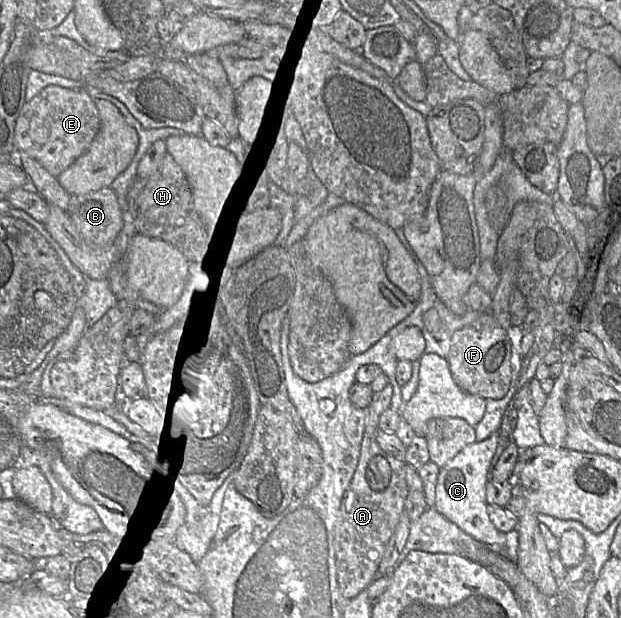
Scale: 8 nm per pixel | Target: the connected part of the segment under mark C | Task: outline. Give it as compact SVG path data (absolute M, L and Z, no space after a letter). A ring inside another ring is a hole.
M518 393L514 394L502 418L498 432L494 432L483 441L467 445L452 460L442 466L435 488L434 508L461 530L475 540L490 545L493 550L501 550L516 562L518 551L518 533L499 531L491 522L487 512L486 487L489 482L489 468L499 444L499 435L511 441L511 435L516 427L520 400Z

